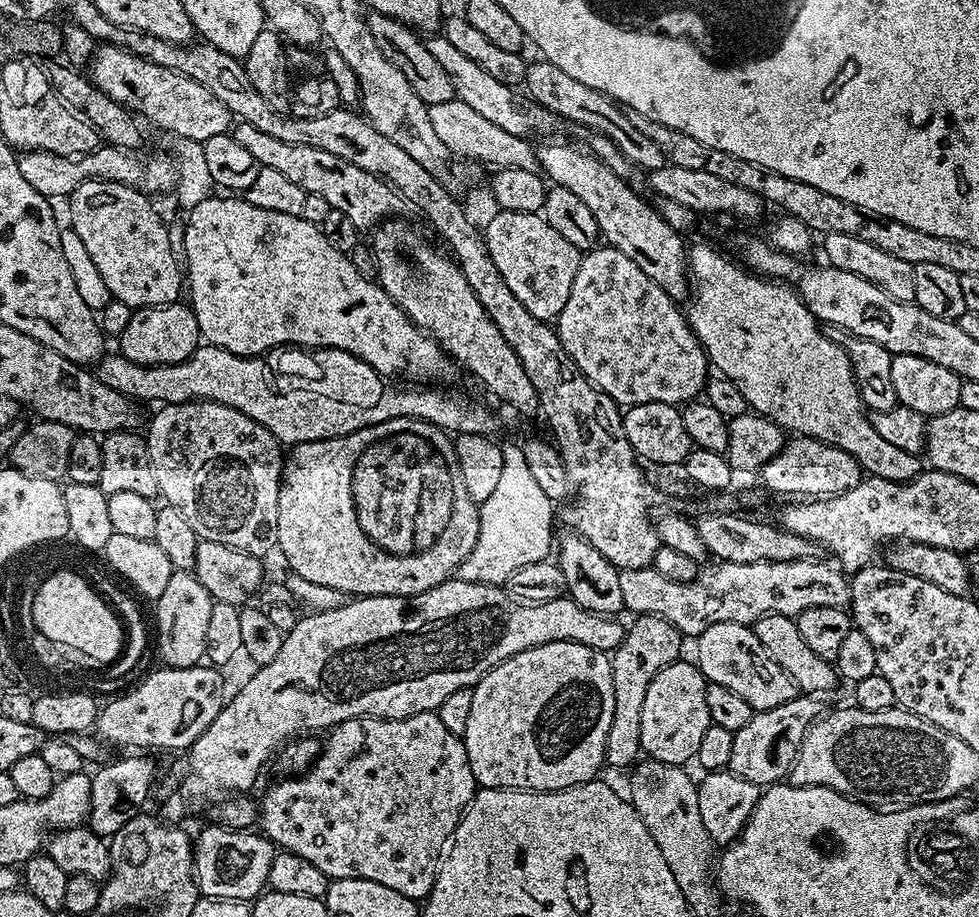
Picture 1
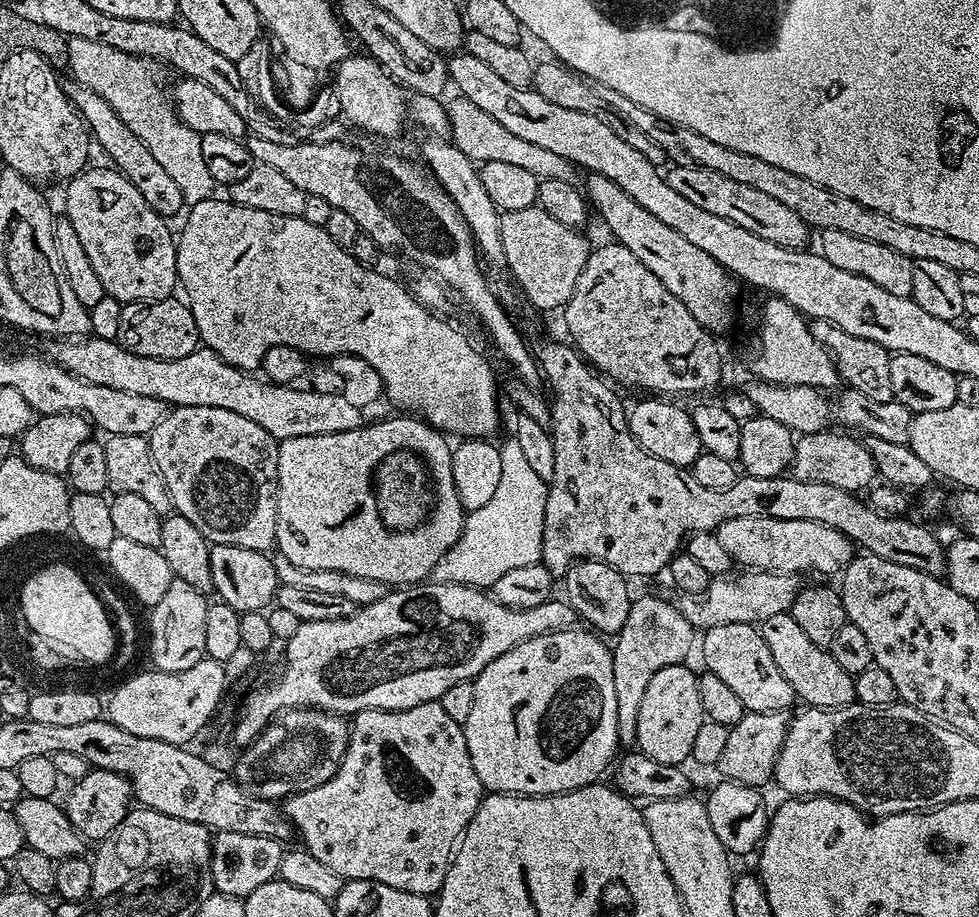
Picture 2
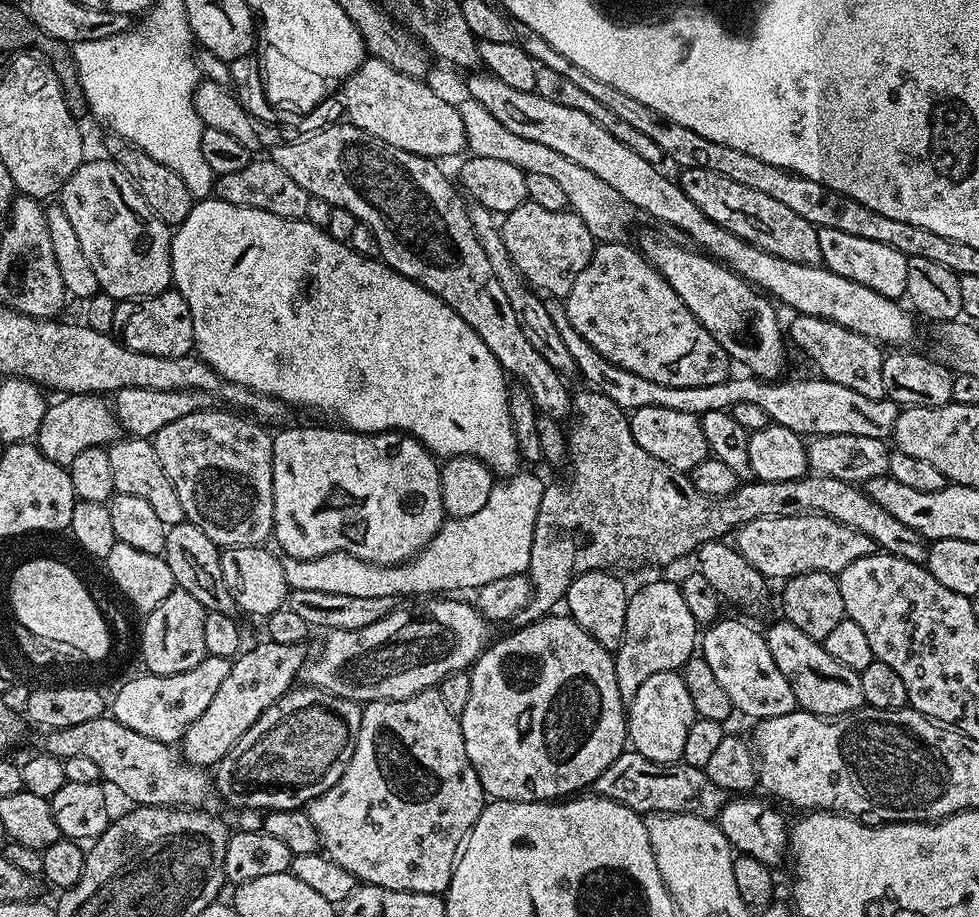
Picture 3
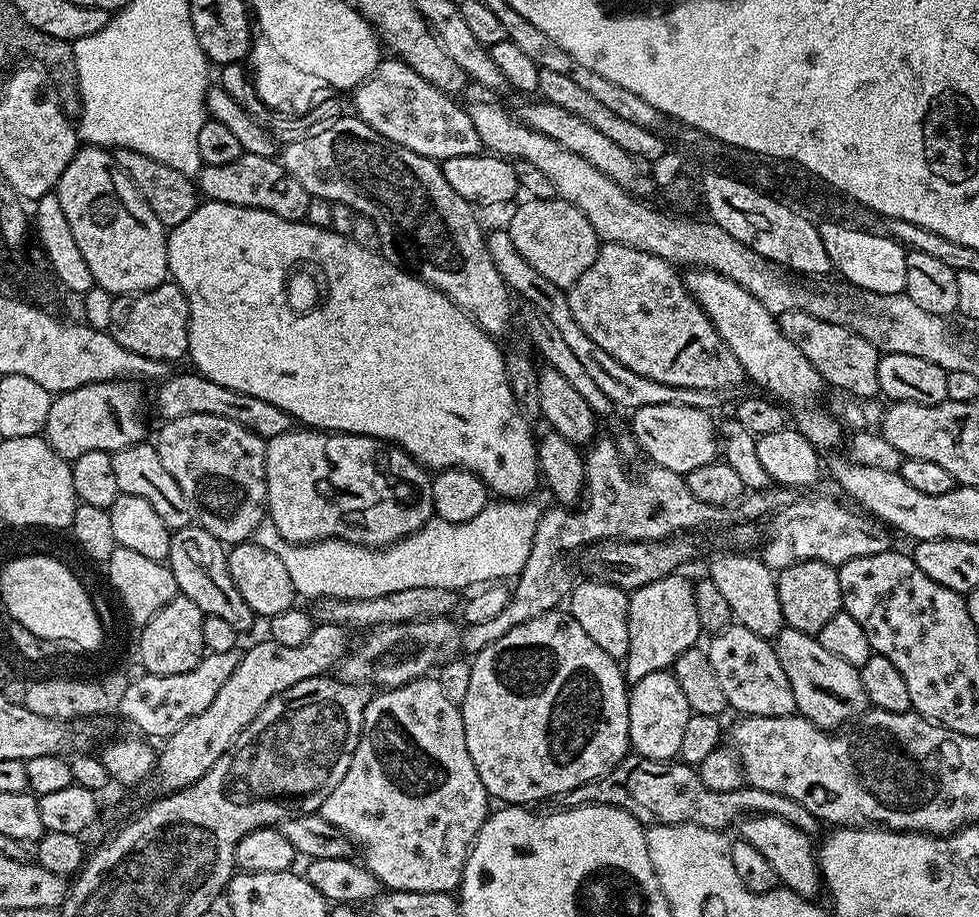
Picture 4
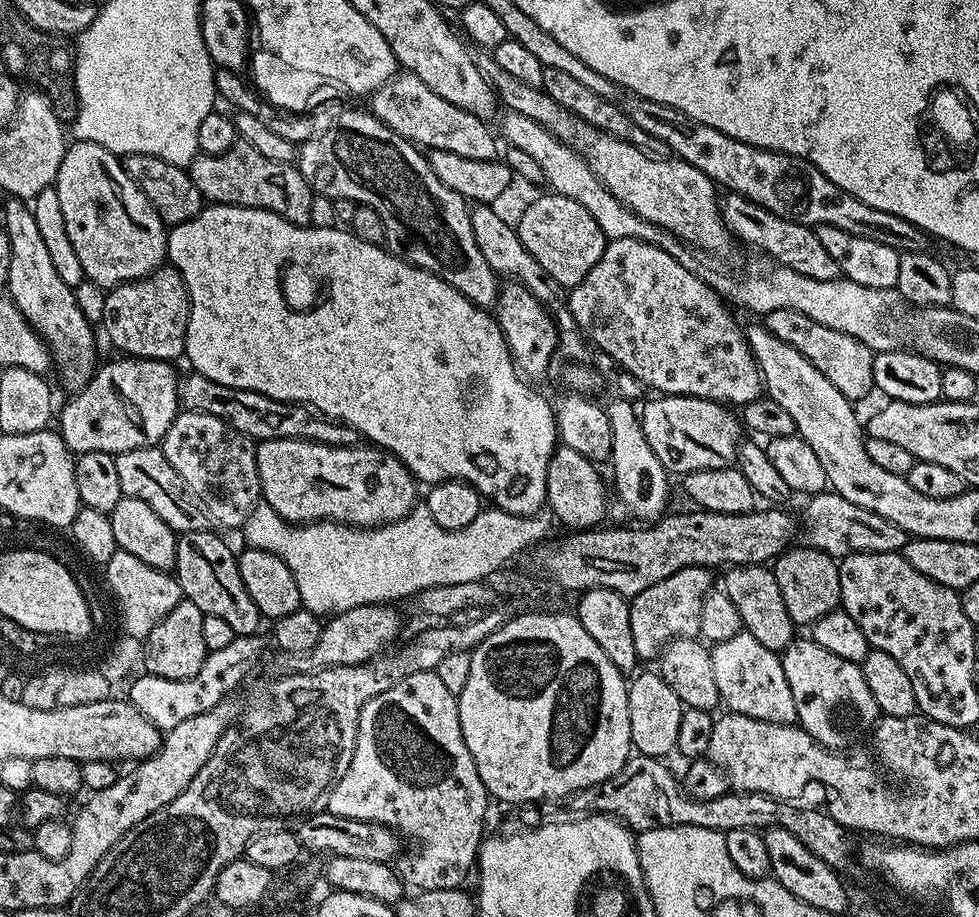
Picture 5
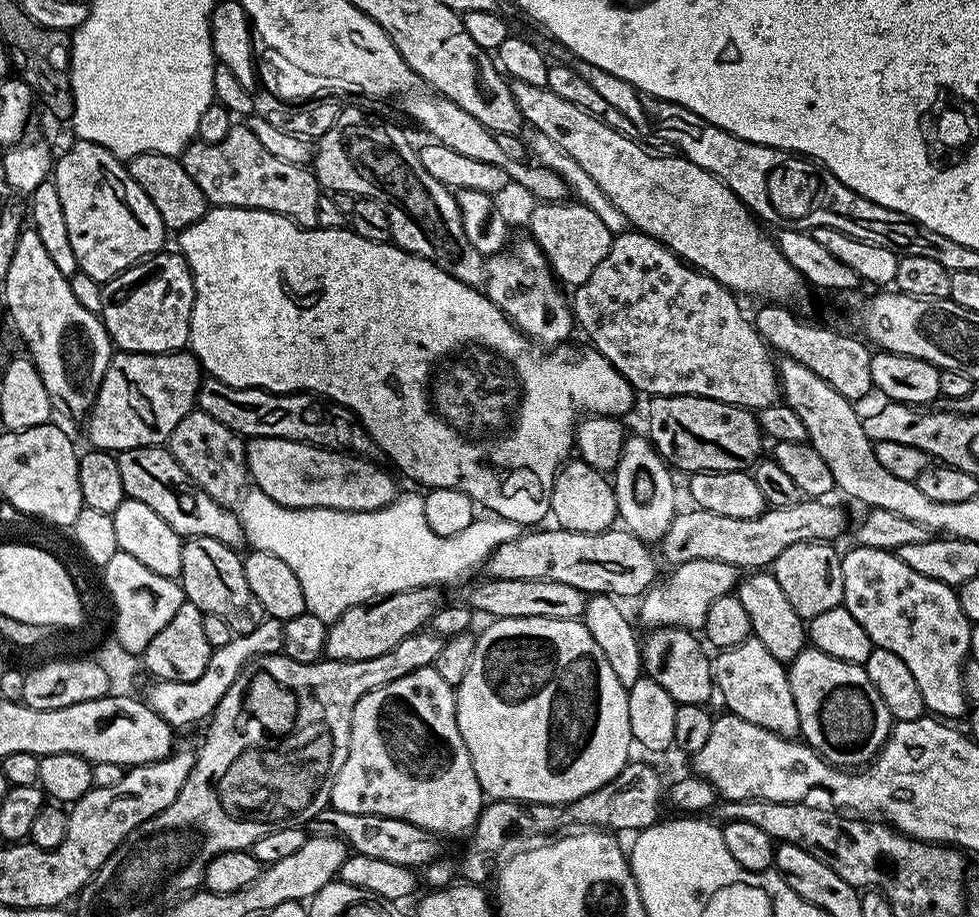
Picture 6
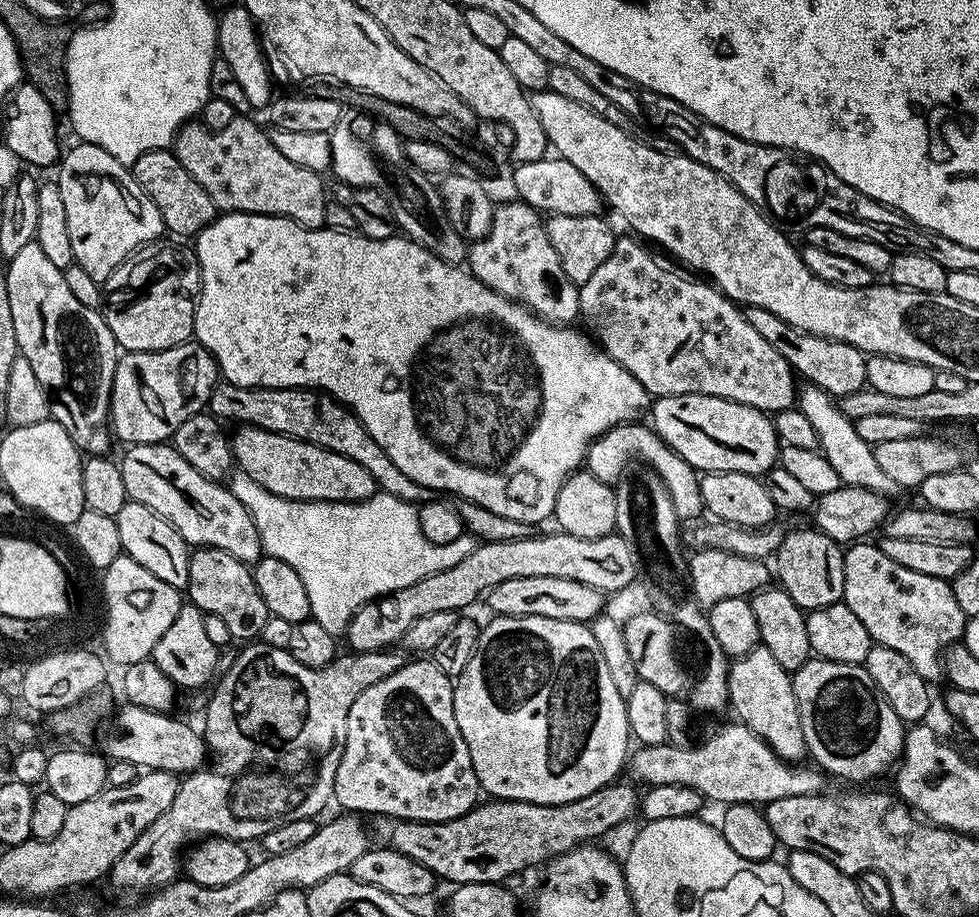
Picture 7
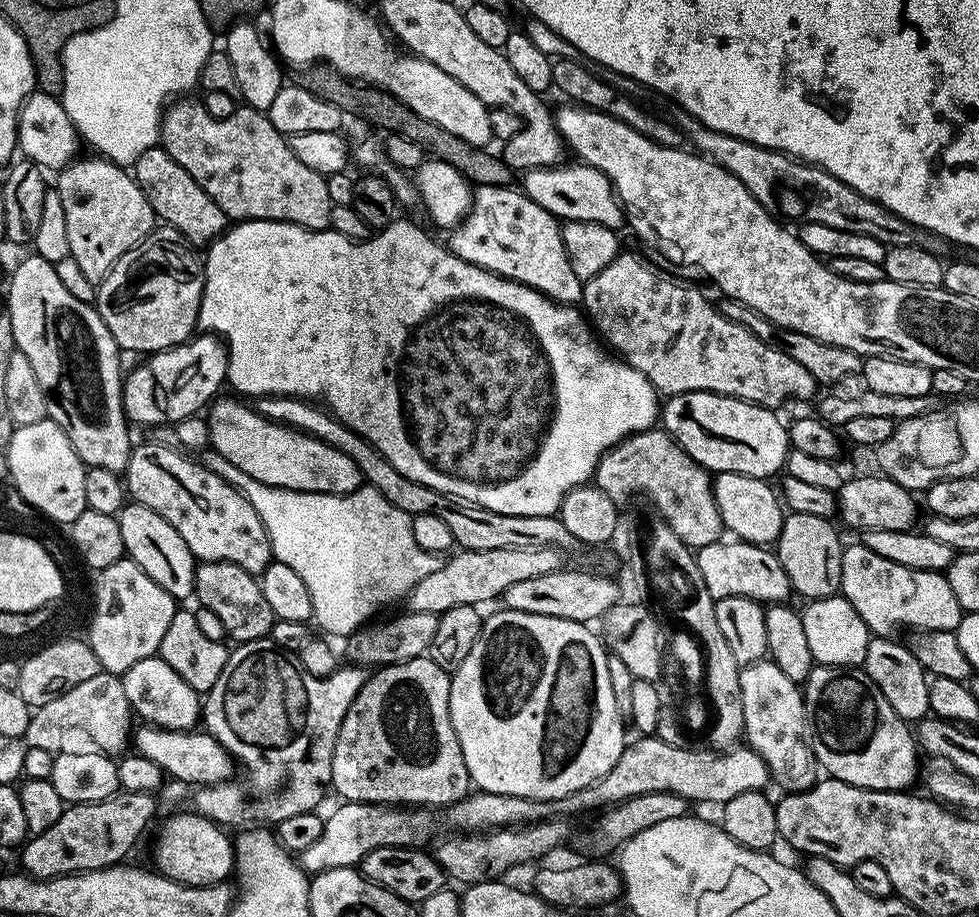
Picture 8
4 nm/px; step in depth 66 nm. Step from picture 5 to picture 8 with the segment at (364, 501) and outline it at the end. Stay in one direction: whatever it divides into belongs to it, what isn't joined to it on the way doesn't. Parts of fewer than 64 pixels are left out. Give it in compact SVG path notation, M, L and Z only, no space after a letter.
M213 399L206 412L210 447L222 454L226 462L234 462L242 474L250 474L250 478L266 486L339 496L350 494L364 484L358 466L342 450L334 450L334 446L326 446L318 438L267 420L255 407L247 408L243 399L220 399Z

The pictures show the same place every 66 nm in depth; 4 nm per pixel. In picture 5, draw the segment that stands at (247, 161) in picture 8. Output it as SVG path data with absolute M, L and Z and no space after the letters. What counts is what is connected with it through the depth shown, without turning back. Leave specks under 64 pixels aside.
M237 139L226 154L217 156L196 155L187 169L194 186L212 204L231 204L237 208L261 208L278 214L292 224L310 225L310 202L314 195L312 187L302 178L295 163L270 162L254 146Z

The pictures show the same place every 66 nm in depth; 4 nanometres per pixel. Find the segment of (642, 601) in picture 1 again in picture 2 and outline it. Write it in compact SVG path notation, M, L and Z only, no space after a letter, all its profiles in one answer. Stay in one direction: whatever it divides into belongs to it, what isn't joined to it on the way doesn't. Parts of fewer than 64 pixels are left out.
M744 570L741 571L739 574L741 576L734 576L735 574L727 574L719 578L713 579L708 589L705 590L704 594L700 596L699 599L697 599L695 602L689 603L692 605L690 605L689 608L686 608L686 615L689 622L692 624L693 629L707 630L709 628L713 628L714 626L730 626L731 624L750 624L756 626L759 625L761 620L770 618L770 614L782 614L783 612L792 611L792 604L794 603L794 601L796 601L796 595L800 593L800 589L802 587L801 581L796 581L799 579L797 579L795 575L785 574L783 572L757 572L755 570Z

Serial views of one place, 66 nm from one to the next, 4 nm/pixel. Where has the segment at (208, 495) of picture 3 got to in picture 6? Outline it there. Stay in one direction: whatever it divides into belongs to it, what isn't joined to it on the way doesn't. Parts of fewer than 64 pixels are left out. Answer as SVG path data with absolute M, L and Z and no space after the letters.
M193 410L174 426L166 447L172 457L190 474L193 484L197 484L214 502L224 508L235 509L250 484L248 463L246 463L245 437L238 435L230 426L222 426L210 414Z

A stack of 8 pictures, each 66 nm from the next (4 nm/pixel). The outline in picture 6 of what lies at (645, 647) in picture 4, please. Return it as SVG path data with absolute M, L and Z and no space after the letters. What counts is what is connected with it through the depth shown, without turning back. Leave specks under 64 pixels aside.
M698 558L694 562L682 562L671 569L668 577L652 585L639 597L640 620L645 629L686 628L703 629L707 612L718 598L729 595L741 579L741 569L730 562L710 562L710 558Z

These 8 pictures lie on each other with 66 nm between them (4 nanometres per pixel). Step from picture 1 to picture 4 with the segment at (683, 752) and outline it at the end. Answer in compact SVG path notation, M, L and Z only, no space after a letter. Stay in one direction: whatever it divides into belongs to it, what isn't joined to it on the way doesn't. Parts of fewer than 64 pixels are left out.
M671 671L646 674L628 693L628 743L631 751L651 760L676 760L682 750L686 722L692 717L690 702Z

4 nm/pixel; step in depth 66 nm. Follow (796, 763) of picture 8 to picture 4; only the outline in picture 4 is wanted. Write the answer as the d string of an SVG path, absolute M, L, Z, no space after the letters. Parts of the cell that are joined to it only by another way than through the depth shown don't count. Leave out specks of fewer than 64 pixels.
M740 623L721 629L706 644L710 666L718 674L722 694L726 694L729 709L737 708L744 716L790 716L796 712L794 690L786 682L786 670L778 662L775 647L767 639L754 634Z

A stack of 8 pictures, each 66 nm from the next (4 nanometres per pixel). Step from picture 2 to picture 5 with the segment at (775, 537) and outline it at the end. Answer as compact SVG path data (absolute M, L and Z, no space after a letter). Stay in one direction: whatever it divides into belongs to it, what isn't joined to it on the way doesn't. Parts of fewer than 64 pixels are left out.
M831 490L816 493L807 503L804 508L804 524L802 520L803 531L804 528L808 531L808 536L812 539L809 540L811 547L822 550L827 556L843 558L851 552L900 552L910 539L902 526L894 526L894 522L882 518L882 514L874 514L870 510L862 510L862 506L854 506L854 502L846 502L846 498Z

